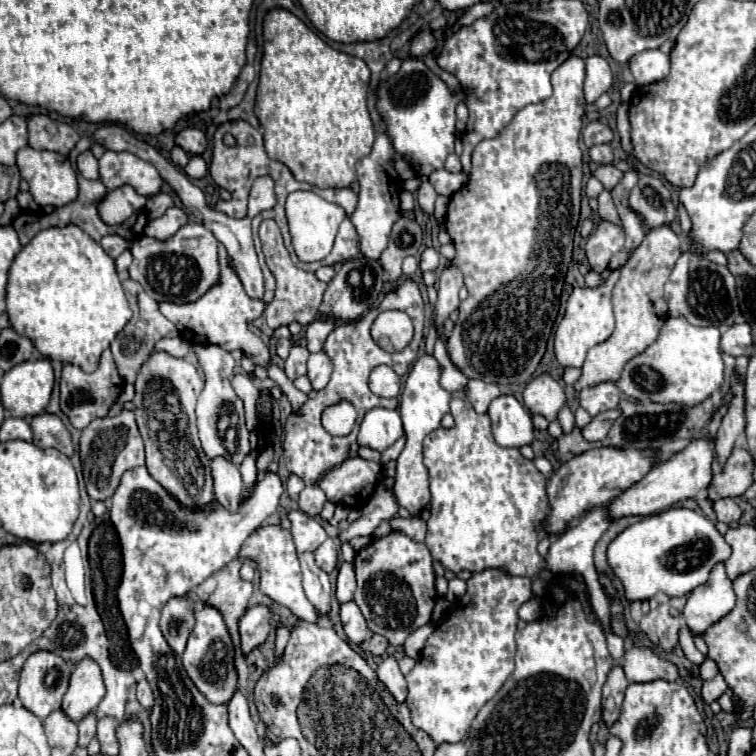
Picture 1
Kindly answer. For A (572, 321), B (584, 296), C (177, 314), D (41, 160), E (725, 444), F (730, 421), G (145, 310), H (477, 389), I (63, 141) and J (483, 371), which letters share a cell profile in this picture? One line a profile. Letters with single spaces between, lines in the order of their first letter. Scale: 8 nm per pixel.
A B
C
D
E F
G
H
I
J

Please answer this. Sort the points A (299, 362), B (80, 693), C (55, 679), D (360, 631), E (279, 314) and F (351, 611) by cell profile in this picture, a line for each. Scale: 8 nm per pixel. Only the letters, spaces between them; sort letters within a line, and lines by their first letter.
A
B
C
D F
E

